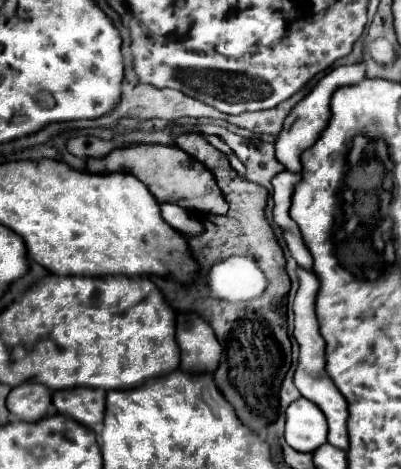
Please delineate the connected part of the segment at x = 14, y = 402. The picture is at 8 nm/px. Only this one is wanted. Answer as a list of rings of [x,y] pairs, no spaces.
[[[24,383],[10,391],[6,399],[12,419],[24,423],[38,423],[52,413],[52,391],[40,383]]]

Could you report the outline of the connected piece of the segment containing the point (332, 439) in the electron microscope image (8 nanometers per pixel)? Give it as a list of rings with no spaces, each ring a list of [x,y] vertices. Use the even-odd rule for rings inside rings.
[[[298,269],[298,277],[300,277],[300,289],[296,293],[294,299],[294,337],[300,345],[300,361],[294,373],[294,383],[298,387],[298,391],[310,399],[312,403],[316,403],[322,413],[328,419],[328,435],[327,441],[330,445],[338,447],[338,449],[348,449],[348,429],[346,429],[346,421],[348,421],[348,405],[346,399],[342,397],[342,393],[338,391],[338,387],[334,385],[334,381],[330,379],[330,375],[326,373],[326,343],[324,337],[320,335],[320,325],[314,313],[314,297],[318,297],[318,277],[310,271]]]

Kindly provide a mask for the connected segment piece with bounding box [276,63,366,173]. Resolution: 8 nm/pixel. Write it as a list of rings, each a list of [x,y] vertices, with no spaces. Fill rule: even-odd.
[[[354,63],[354,65],[340,65],[336,69],[332,69],[326,77],[320,79],[320,83],[290,111],[290,115],[284,121],[284,129],[282,133],[276,137],[276,159],[292,173],[300,173],[302,171],[302,163],[300,163],[300,155],[312,147],[318,139],[320,133],[326,129],[328,119],[330,119],[330,99],[334,95],[334,91],[338,87],[344,85],[358,85],[362,79],[366,77],[366,65],[364,63]]]

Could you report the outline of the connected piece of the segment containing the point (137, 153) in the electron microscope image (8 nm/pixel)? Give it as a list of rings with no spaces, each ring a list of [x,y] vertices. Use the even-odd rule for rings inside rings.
[[[138,145],[138,147],[130,147],[130,149],[118,149],[118,151],[112,151],[104,159],[88,159],[86,169],[90,173],[116,173],[118,169],[122,173],[132,173],[142,183],[146,183],[150,193],[160,203],[176,203],[184,209],[198,211],[198,213],[214,213],[214,215],[228,213],[228,205],[222,197],[222,191],[218,189],[218,185],[214,181],[214,175],[196,159],[192,161],[192,157],[178,147]],[[172,161],[174,161],[174,169],[168,169],[168,165],[172,165]]]

